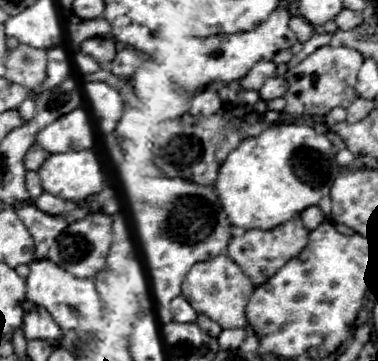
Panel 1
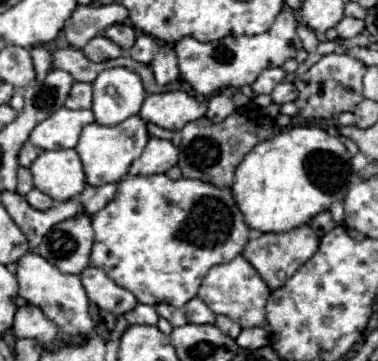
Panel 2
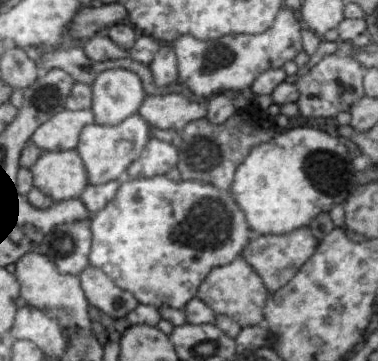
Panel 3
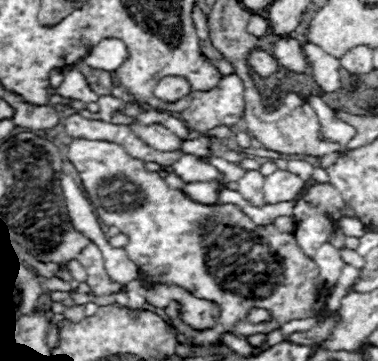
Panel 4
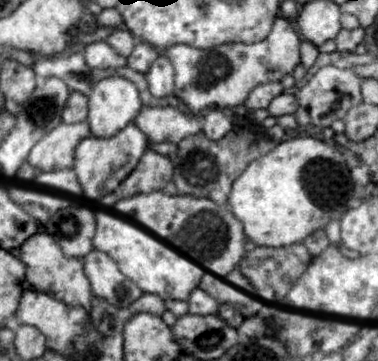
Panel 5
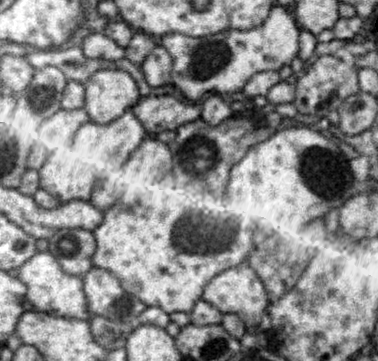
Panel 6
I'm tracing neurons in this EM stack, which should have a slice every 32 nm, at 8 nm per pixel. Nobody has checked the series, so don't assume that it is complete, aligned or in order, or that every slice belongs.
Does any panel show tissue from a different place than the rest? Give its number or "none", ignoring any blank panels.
4

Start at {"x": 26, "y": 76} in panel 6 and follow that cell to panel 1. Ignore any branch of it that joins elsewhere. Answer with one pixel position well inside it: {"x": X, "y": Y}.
{"x": 26, "y": 66}

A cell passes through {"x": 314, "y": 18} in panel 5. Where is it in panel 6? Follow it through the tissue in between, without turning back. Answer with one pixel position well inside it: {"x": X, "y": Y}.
{"x": 317, "y": 10}

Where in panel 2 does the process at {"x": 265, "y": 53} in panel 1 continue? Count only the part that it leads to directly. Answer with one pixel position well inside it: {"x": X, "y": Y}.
{"x": 234, "y": 62}

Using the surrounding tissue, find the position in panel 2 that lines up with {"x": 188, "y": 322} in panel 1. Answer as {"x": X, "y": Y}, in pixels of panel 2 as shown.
{"x": 205, "y": 324}

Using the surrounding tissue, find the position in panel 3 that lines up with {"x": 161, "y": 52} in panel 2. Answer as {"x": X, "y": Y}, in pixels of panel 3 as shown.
{"x": 161, "y": 52}

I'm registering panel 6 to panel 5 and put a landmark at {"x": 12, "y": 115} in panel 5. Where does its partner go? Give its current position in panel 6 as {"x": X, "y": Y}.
{"x": 10, "y": 101}

